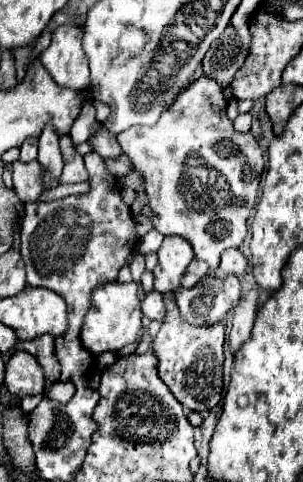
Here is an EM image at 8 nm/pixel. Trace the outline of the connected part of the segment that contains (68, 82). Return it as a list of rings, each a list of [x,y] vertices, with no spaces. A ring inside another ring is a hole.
[[[59,26],[53,32],[51,46],[41,52],[39,62],[51,74],[51,78],[69,90],[87,90],[89,80],[89,66],[87,56],[81,48],[83,30],[77,26]]]

